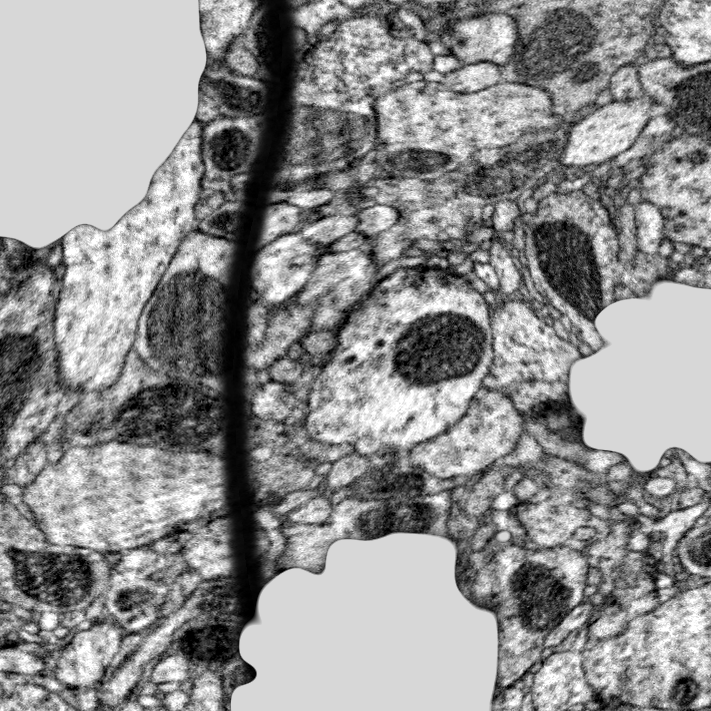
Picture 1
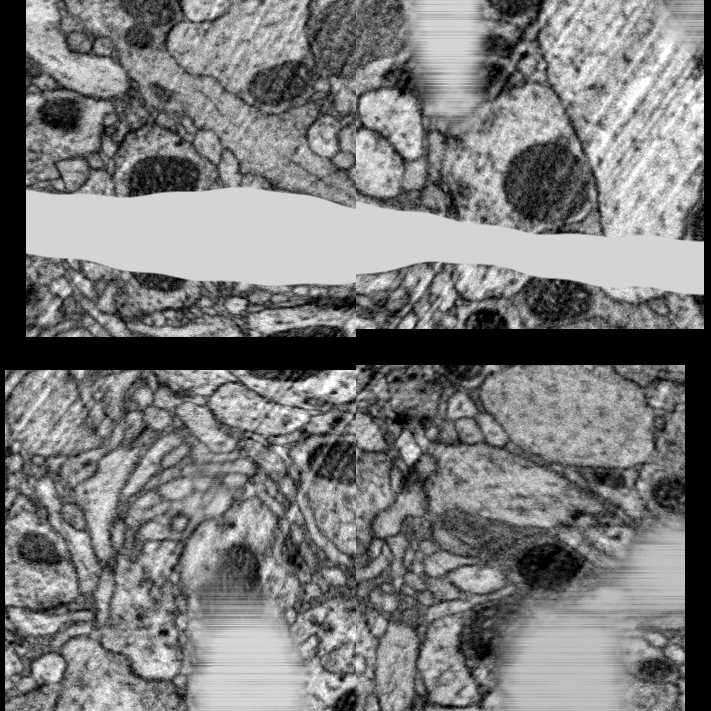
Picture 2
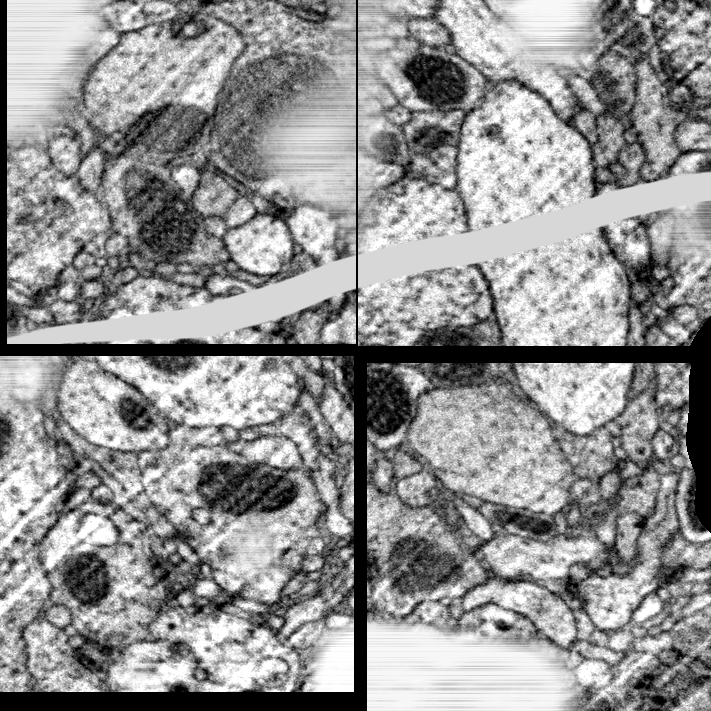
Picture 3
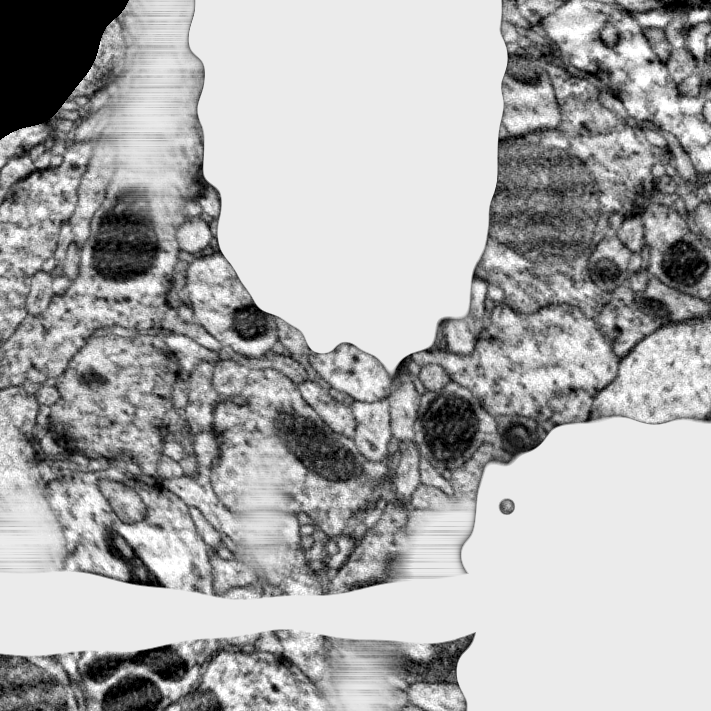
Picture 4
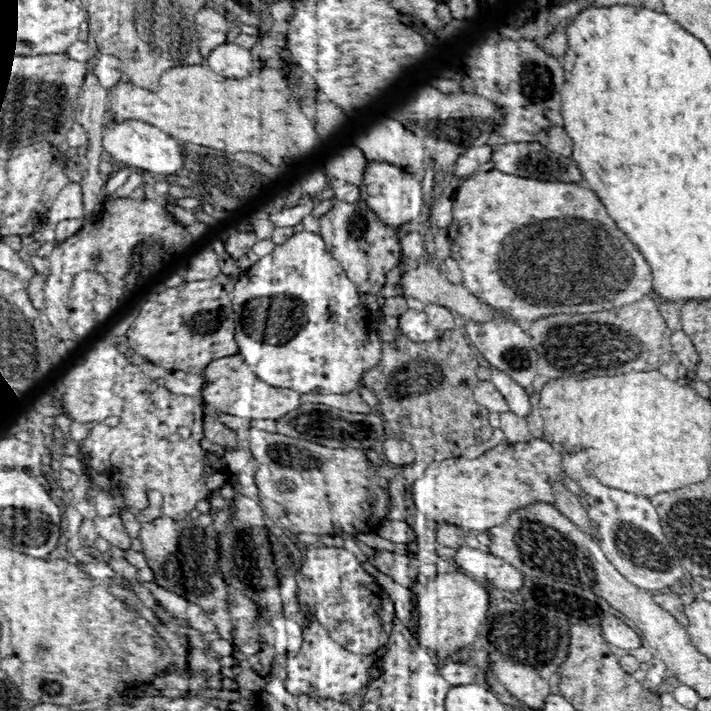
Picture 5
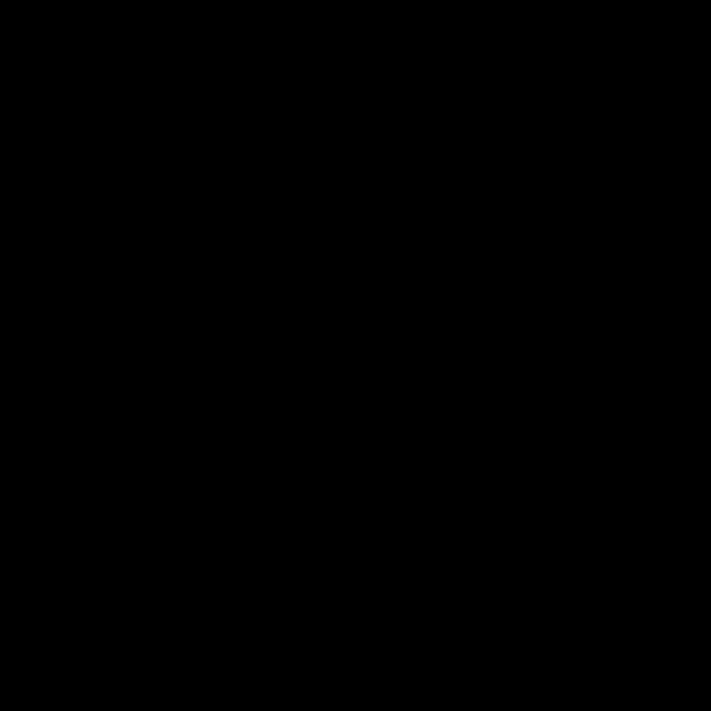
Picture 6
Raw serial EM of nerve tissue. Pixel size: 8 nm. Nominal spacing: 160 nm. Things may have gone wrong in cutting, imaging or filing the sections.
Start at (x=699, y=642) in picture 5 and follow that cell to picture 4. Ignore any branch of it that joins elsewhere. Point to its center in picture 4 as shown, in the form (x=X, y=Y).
(x=460, y=707)

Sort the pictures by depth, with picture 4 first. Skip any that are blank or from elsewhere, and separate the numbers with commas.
4, 3, 2, 1, 5

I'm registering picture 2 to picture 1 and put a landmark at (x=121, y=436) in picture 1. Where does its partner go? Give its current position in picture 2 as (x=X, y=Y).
(x=591, y=322)

